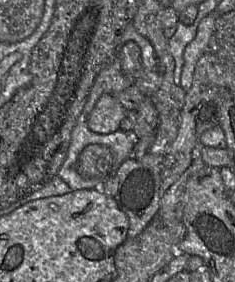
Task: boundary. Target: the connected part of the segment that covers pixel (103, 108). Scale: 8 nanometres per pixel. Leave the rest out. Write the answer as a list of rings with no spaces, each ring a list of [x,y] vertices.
[[[103,94],[88,116],[88,128],[98,134],[110,134],[120,129],[126,114],[124,107],[110,94]]]

